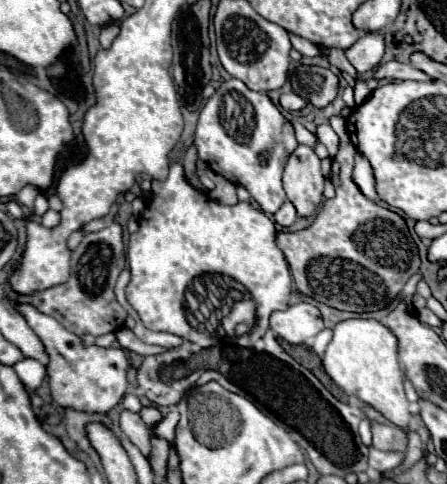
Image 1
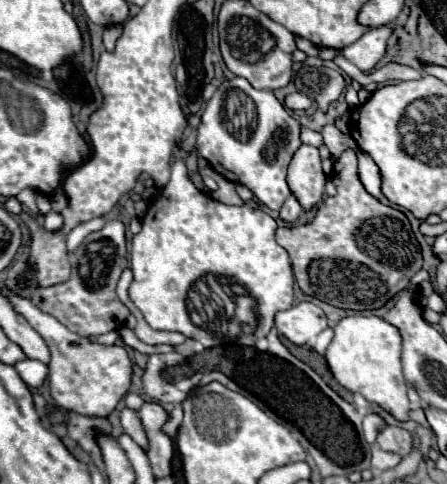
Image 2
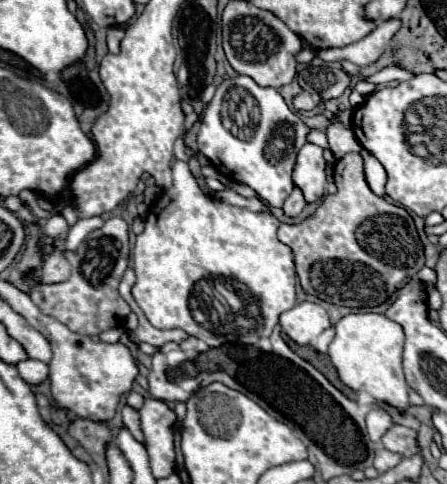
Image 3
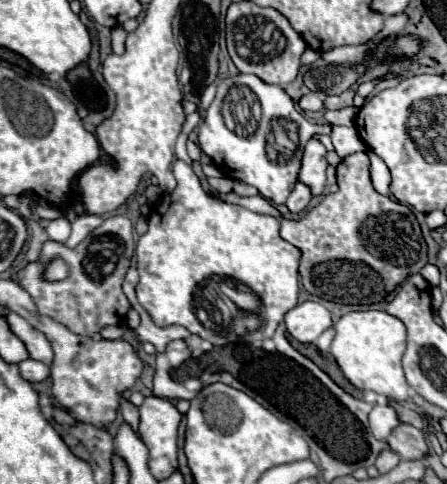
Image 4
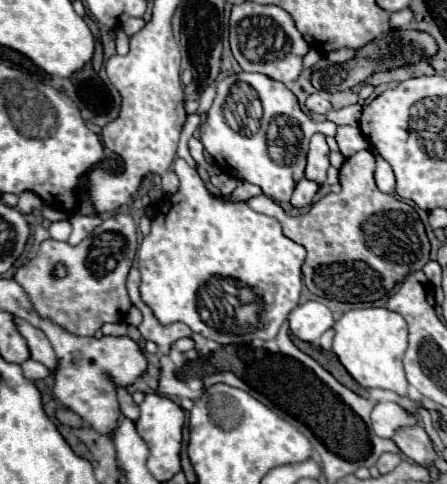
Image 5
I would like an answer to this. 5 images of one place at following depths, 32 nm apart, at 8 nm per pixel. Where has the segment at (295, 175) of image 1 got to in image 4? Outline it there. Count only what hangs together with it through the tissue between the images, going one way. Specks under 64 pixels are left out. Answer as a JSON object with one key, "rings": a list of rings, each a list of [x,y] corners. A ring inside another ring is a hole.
{"rings":[[[310,140],[302,150],[302,164],[298,170],[298,182],[302,182],[304,186],[310,188],[312,198],[320,196],[326,188],[328,162],[324,156],[326,156],[326,148],[316,140]]]}

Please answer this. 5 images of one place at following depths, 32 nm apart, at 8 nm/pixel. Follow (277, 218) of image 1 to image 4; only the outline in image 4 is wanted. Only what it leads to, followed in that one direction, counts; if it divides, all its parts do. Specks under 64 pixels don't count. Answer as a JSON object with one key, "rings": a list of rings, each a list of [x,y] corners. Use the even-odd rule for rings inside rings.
{"rings":[[[296,184],[292,194],[286,200],[286,208],[292,214],[298,214],[298,212],[302,212],[308,206],[308,202],[310,202],[310,190],[304,184]]]}

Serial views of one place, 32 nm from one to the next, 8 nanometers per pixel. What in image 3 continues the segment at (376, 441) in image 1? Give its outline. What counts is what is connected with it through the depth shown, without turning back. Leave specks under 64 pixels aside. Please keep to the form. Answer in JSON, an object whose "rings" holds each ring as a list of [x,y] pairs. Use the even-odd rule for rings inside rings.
{"rings":[[[390,426],[388,432],[380,438],[382,448],[396,452],[400,456],[412,456],[420,450],[418,442],[416,442],[416,432],[404,426]]]}

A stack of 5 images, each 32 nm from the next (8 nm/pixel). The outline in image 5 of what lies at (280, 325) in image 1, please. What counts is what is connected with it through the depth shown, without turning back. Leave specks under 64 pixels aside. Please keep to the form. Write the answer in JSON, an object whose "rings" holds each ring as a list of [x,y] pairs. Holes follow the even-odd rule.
{"rings":[[[304,302],[288,314],[288,324],[290,324],[290,332],[296,338],[314,344],[328,328],[332,328],[334,318],[324,304]]]}

